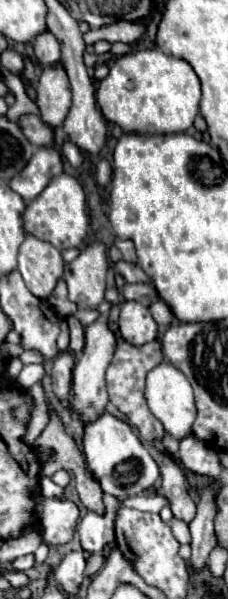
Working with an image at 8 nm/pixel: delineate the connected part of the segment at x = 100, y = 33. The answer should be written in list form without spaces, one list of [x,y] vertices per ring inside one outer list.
[[[116,22],[116,24],[110,24],[110,26],[102,26],[98,30],[90,30],[84,34],[84,40],[86,44],[94,44],[98,40],[110,40],[112,44],[114,42],[126,42],[126,44],[132,44],[136,42],[146,30],[146,24],[144,22]]]

